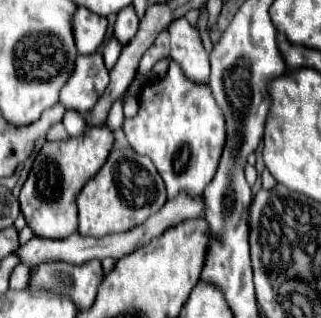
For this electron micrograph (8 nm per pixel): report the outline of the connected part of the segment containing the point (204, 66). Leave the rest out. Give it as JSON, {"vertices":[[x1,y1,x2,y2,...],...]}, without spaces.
{"vertices":[[185,18,173,22,167,30,171,34,171,58,191,82,207,86,211,74,209,54,205,52,197,30]]}

